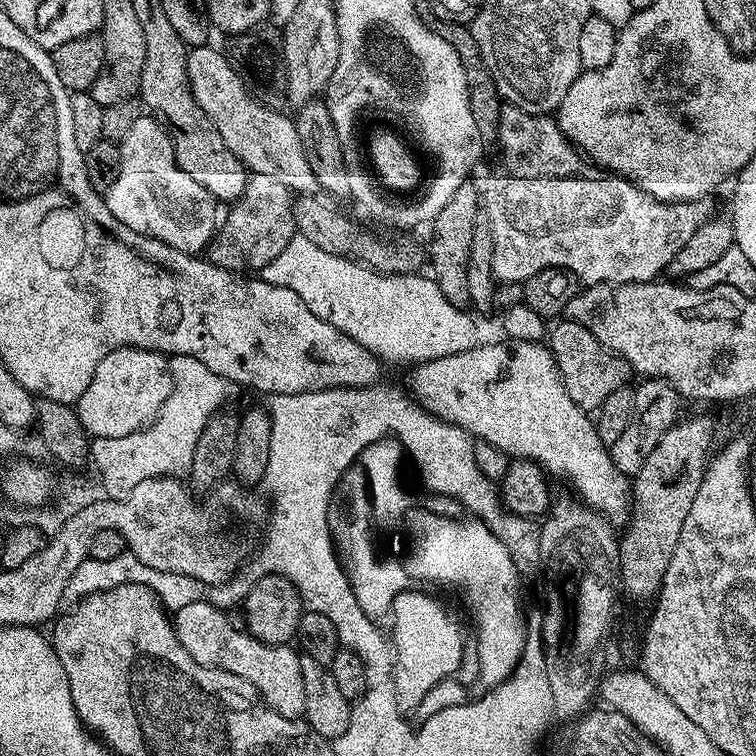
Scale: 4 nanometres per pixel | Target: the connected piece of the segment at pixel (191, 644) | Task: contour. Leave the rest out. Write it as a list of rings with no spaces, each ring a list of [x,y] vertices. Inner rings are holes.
[[[195,600],[177,608],[174,612],[176,641],[184,647],[186,654],[190,654],[190,658],[194,658],[194,662],[246,678],[250,686],[259,690],[261,700],[278,714],[291,720],[303,717],[306,690],[302,683],[301,653],[288,644],[263,644],[255,640],[243,627],[235,628],[228,616],[225,609],[215,608],[206,600]]]

